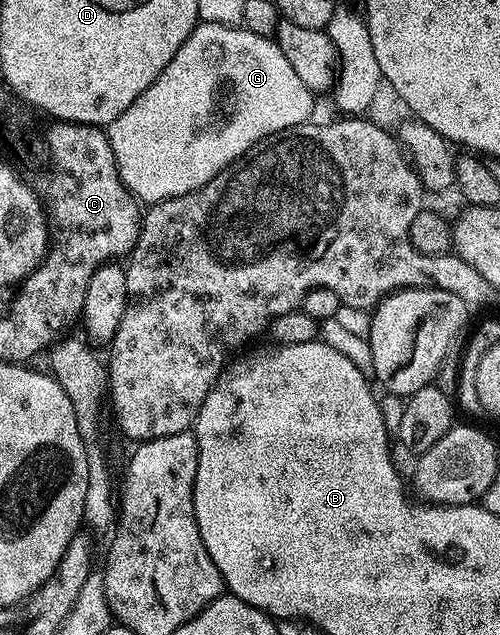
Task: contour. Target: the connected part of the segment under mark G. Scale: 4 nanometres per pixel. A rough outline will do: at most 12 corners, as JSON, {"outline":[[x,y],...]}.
{"outline":[[198,22],[107,124],[145,205],[186,195],[314,92],[270,36]]}

